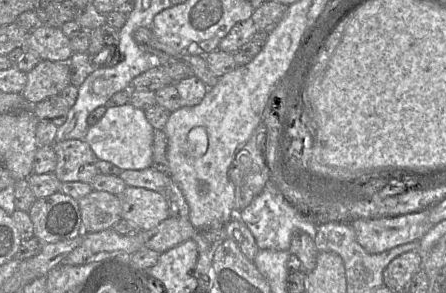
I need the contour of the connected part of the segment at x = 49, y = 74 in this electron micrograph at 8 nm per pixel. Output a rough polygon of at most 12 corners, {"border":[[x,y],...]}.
{"border":[[40,60],[21,95],[29,104],[70,84],[67,62]]}

